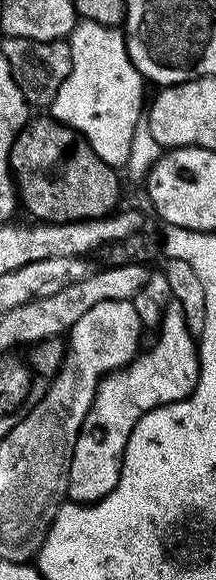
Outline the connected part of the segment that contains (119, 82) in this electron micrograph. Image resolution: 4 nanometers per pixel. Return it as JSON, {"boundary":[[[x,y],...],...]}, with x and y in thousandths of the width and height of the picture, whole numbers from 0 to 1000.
{"boundary":[[[366,33],[324,53],[315,74],[333,121],[315,121],[315,134],[227,179],[227,198],[384,234],[514,290],[560,291],[560,283],[569,288],[597,278],[611,238],[667,207],[681,147],[593,93],[579,60],[546,48]]]}

